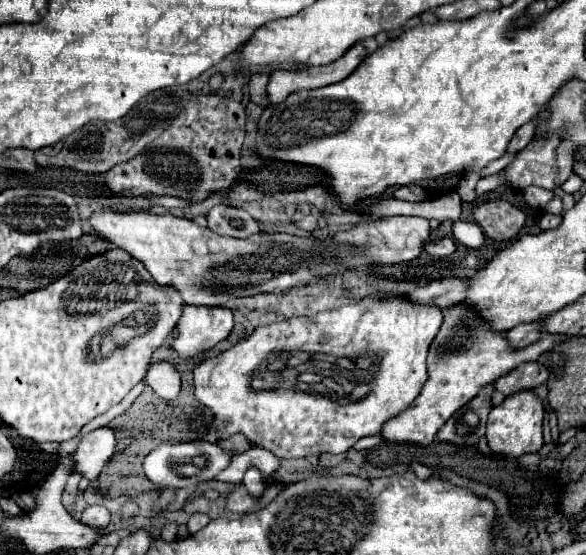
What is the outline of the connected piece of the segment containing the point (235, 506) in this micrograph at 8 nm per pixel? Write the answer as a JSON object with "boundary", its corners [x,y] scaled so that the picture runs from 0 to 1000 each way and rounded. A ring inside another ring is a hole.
{"boundary":[[[408,870],[401,877],[401,885],[394,892],[387,892],[387,914],[391,921],[401,921],[401,924],[418,924],[422,917],[428,917],[432,910],[439,910],[442,903],[432,899],[422,885],[418,885],[418,874]]]}

